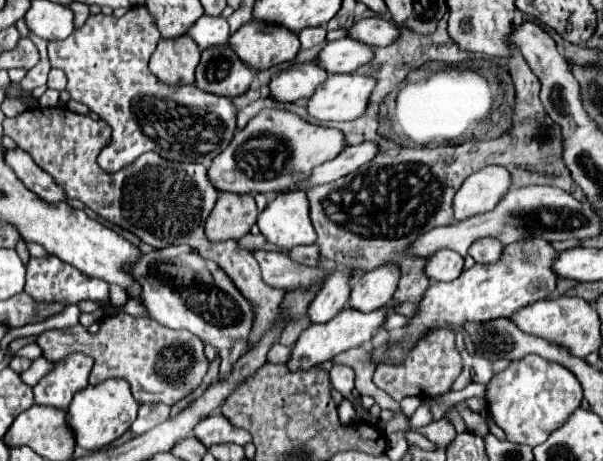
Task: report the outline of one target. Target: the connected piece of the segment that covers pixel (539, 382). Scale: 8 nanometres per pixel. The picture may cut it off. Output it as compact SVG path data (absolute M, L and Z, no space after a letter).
M539 355L511 361L511 365L497 373L487 385L487 411L497 427L503 429L507 441L519 445L539 445L559 429L569 415L581 405L583 389L577 377L559 363L547 361Z

